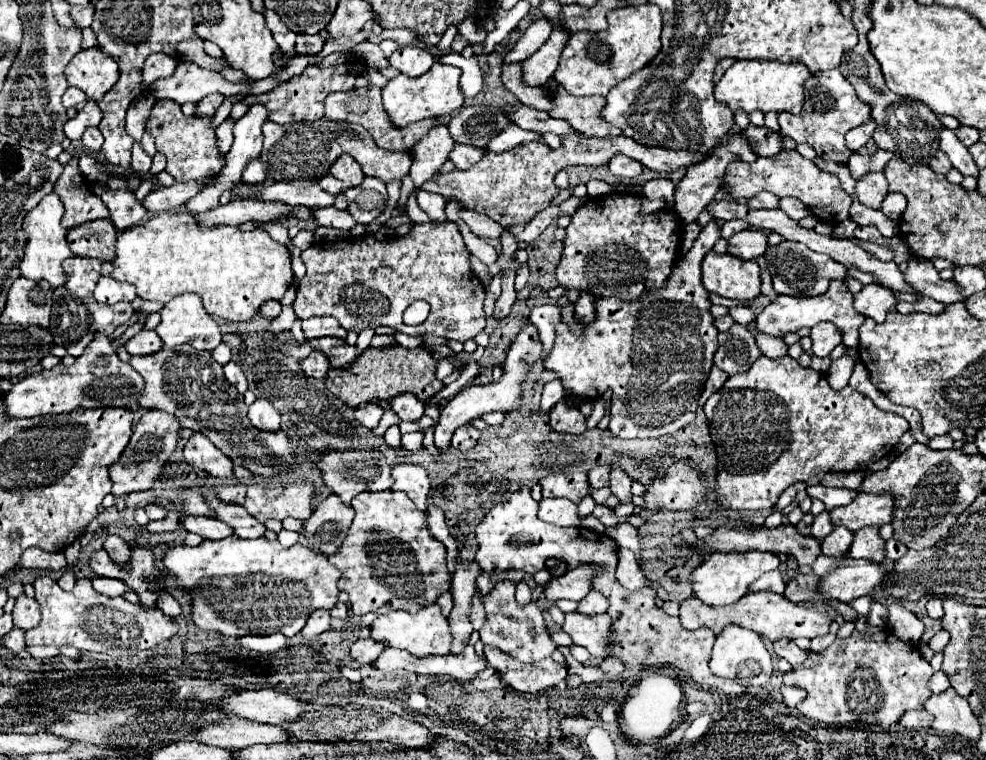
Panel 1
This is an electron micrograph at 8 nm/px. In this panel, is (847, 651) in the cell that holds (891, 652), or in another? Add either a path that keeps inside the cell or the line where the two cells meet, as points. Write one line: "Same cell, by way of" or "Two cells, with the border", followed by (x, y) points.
Same cell, by way of (869, 646)

